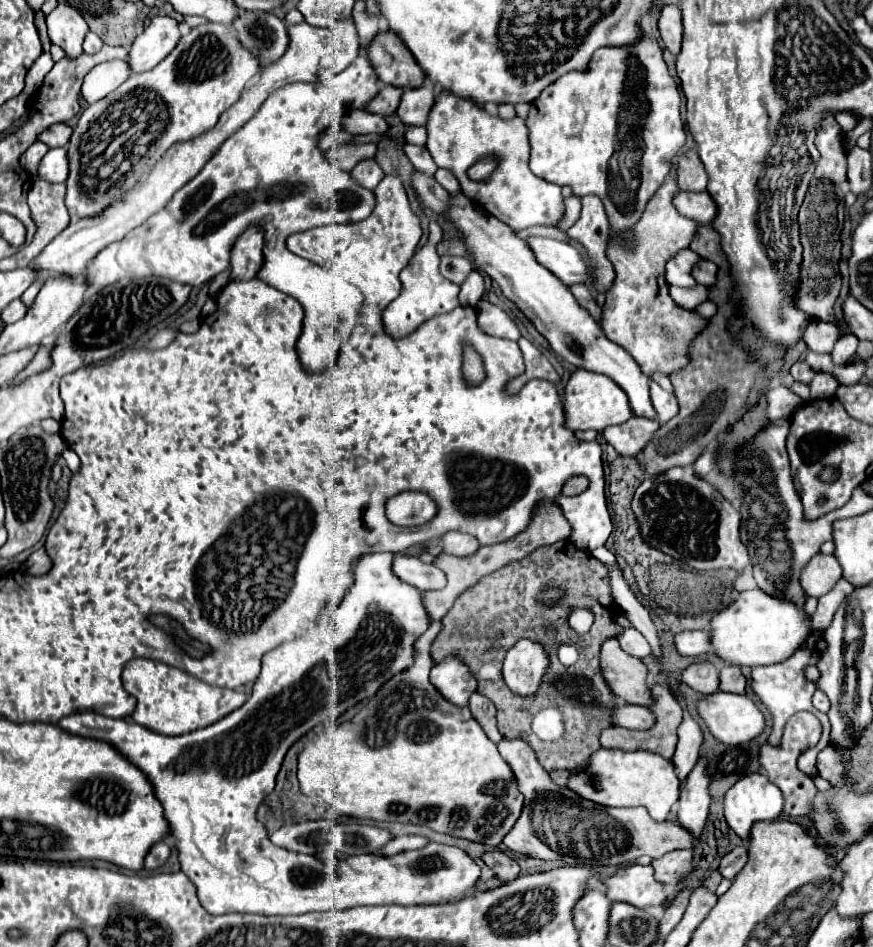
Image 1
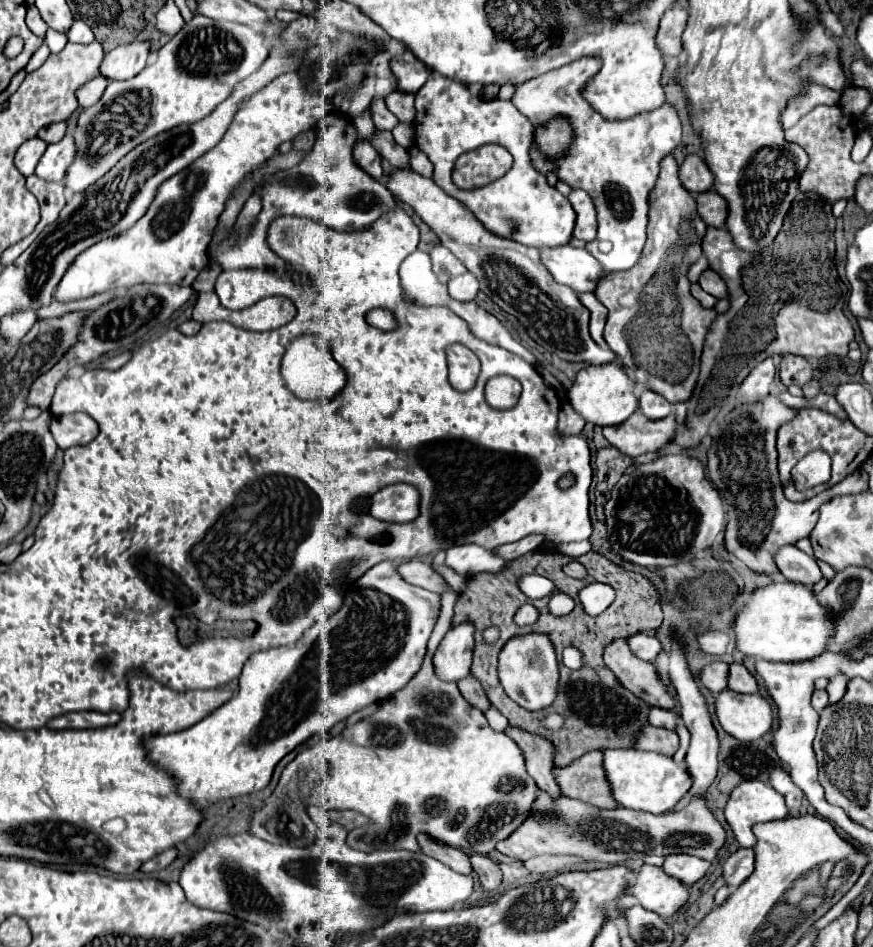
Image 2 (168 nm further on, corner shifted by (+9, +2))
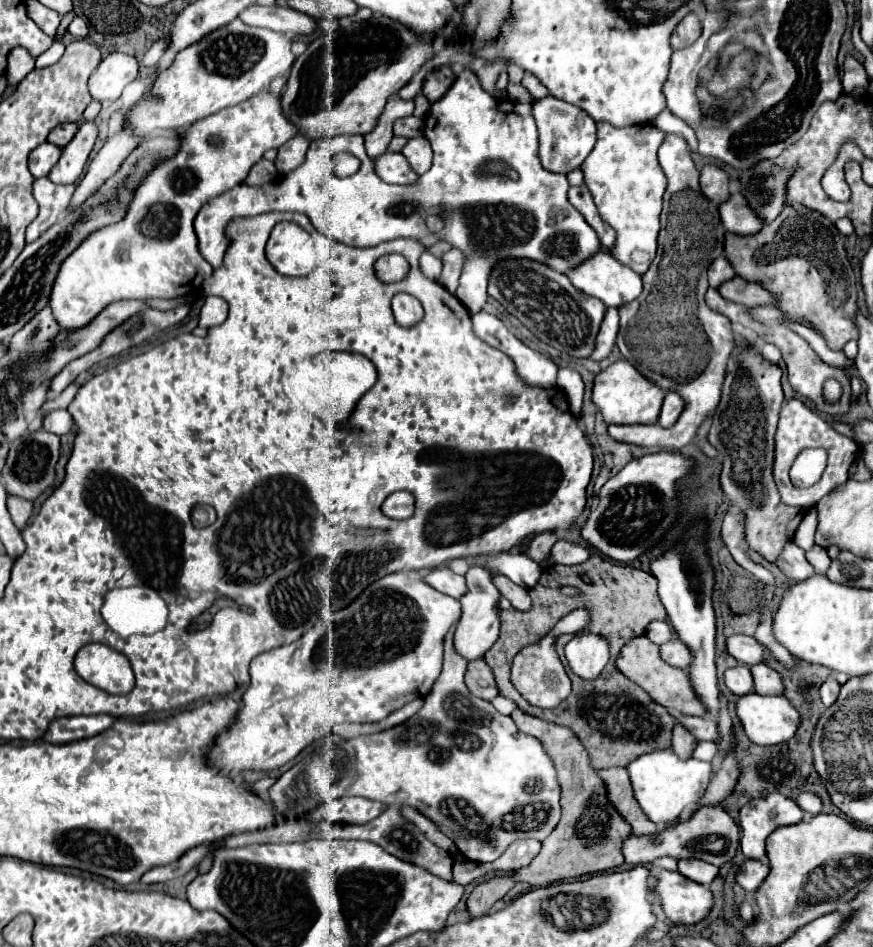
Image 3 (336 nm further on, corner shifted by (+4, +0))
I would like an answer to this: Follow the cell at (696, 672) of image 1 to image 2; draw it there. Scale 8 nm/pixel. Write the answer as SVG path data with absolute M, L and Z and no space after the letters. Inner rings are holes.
M713 662L701 668L699 672L699 682L703 688L707 688L713 694L719 694L721 690L727 688L725 680L727 680L727 664L725 662Z

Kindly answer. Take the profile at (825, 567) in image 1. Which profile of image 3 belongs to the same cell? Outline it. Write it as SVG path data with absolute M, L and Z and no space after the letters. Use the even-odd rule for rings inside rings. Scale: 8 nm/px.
M788 542L788 546L784 546L782 554L776 560L776 566L790 578L790 580L804 580L810 578L814 574L814 568L808 564L804 550L798 548L794 542Z

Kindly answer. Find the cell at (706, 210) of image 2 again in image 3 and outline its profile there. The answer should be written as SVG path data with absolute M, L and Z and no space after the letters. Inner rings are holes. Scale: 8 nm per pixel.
M734 192L728 202L718 206L720 220L724 222L724 228L732 234L756 234L762 230L764 220L748 206L748 200L742 192Z

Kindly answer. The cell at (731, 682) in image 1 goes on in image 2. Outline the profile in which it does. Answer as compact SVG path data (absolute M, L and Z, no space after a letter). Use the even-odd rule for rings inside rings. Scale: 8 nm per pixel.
M731 664L729 674L727 674L727 688L741 694L755 694L757 682L743 664Z

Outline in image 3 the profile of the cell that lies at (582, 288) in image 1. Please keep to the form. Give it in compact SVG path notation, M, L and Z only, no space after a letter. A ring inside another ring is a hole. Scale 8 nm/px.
M608 308L608 314L600 326L598 338L596 338L596 348L590 354L592 360L604 360L612 348L616 346L616 334L618 334L618 310L616 308Z

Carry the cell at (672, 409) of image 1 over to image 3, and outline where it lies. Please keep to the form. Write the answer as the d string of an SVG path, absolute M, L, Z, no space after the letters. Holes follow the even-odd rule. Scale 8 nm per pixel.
M668 392L666 398L664 398L664 404L662 404L662 412L660 412L660 420L658 424L662 428L670 428L676 424L676 420L680 418L684 410L684 400L676 394L676 392Z

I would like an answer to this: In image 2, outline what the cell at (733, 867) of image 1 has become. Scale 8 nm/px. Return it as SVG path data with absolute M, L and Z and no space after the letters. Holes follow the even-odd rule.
M739 848L723 864L723 878L731 890L735 890L753 872L755 854L751 848Z

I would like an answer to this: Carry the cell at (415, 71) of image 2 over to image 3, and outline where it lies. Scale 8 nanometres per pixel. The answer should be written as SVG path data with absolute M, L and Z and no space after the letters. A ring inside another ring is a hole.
M444 66L444 68L440 68L440 70L434 70L434 72L426 78L426 82L424 82L424 96L426 96L430 102L440 100L440 98L448 92L448 88L452 86L454 80L456 80L456 76L454 76L454 72L452 72L450 66Z

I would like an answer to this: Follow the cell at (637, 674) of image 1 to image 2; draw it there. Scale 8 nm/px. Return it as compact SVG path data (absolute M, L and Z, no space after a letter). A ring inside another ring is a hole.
M615 640L609 646L605 646L603 660L605 660L605 666L623 684L623 688L627 688L643 702L665 710L675 708L675 700L667 694L663 684L659 684L659 678L655 676L653 664L633 656L631 650L627 650L625 640Z

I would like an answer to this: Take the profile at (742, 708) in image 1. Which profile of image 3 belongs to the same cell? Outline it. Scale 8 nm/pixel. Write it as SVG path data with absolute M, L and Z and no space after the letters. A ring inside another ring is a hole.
M746 694L738 698L738 716L746 736L760 746L790 740L800 726L800 712L784 696Z

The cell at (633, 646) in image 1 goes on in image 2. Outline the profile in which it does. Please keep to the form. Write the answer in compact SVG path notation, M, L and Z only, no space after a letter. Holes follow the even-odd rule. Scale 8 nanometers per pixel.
M635 634L627 638L627 646L631 648L631 652L635 656L639 656L641 660L651 662L659 650L661 650L661 642L655 636L647 636L647 634Z

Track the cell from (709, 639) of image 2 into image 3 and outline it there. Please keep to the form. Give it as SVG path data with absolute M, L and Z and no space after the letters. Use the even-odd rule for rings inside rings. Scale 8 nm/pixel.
M730 636L726 640L728 654L732 654L738 662L754 666L764 662L764 646L752 636Z

